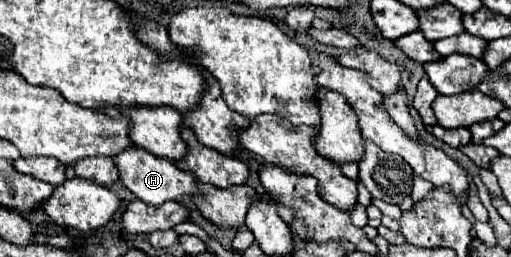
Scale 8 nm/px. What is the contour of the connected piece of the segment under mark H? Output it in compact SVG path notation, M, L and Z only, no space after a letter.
M130 147L130 151L122 151L114 157L116 167L120 171L120 181L144 203L148 205L162 205L164 201L182 201L184 197L192 197L198 193L196 179L188 171L176 167L170 159L158 159L142 147Z

